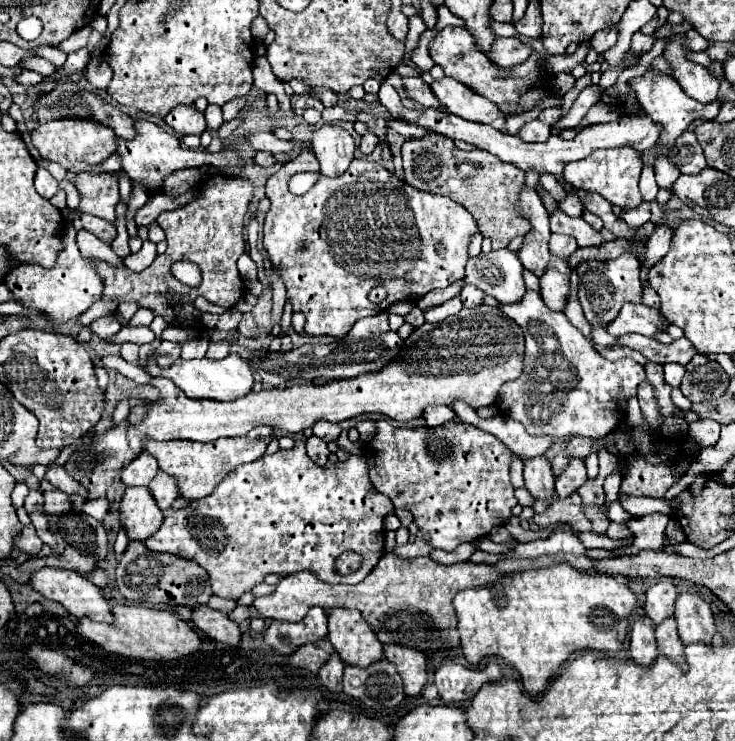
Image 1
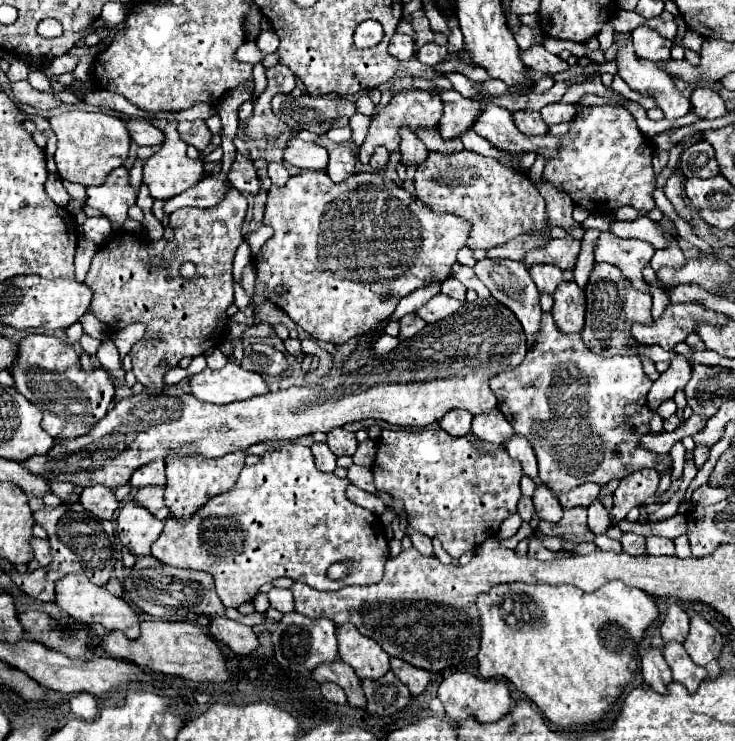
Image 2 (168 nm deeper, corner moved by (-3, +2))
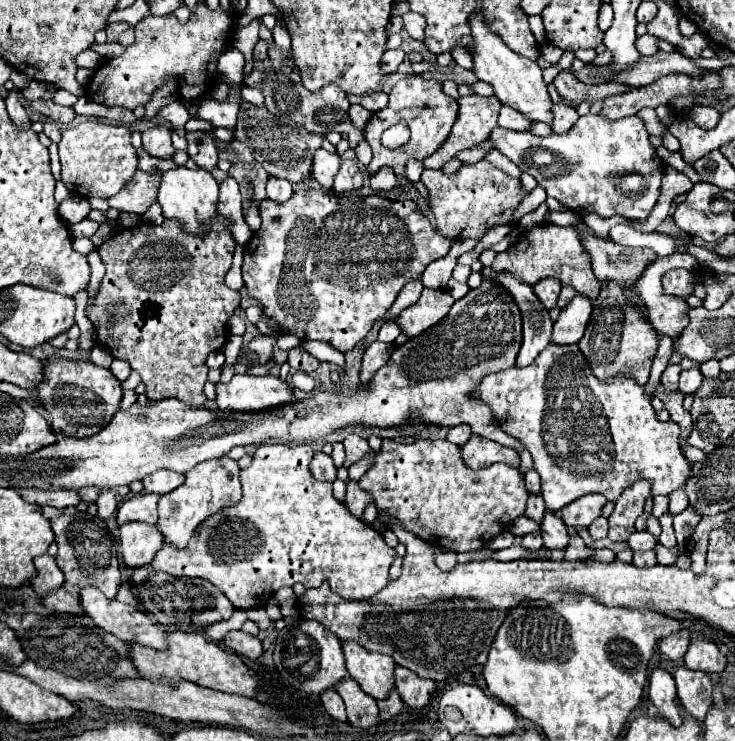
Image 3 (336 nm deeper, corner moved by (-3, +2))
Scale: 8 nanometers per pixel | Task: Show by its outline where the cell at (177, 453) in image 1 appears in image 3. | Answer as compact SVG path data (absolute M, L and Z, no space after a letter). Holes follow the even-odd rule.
M228 457L204 461L196 467L192 467L186 473L184 485L180 485L178 489L174 489L168 495L162 495L158 501L158 523L156 523L156 527L160 529L164 539L168 543L172 543L176 549L184 549L188 545L192 533L196 531L196 527L202 521L206 521L206 517L218 513L224 507L238 505L242 499L238 473L240 473L240 467L236 465L236 461L232 461Z

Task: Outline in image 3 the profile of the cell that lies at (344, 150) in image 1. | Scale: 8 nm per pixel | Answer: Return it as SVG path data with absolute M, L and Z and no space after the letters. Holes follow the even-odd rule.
M342 161L340 173L336 173L336 181L334 181L334 191L338 195L346 195L352 193L356 189L364 187L364 175L358 169L356 161Z

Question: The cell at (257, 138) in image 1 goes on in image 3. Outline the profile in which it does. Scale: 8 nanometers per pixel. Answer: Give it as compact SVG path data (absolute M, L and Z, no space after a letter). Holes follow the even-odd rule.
M318 149L316 157L314 157L314 169L312 169L312 177L324 187L324 189L332 189L334 185L334 175L340 169L340 155L336 153L328 153L326 149Z

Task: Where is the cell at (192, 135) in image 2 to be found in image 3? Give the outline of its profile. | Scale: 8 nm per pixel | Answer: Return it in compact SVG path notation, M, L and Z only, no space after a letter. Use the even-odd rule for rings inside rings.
M194 131L194 133L186 133L188 137L188 149L186 153L190 155L190 159L204 171L212 171L218 163L218 149L214 147L212 139L204 133L204 131Z

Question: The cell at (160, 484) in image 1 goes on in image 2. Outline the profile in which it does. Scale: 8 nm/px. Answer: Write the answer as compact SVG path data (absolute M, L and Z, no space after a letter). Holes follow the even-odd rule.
M148 485L138 489L138 493L134 495L136 501L140 501L140 505L144 505L150 513L154 513L156 517L160 517L162 521L170 517L168 507L164 505L164 487L162 485Z

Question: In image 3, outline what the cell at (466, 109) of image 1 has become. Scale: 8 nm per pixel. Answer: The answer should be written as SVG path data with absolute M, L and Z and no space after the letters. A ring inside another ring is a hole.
M584 115L564 135L536 137L496 127L490 141L524 173L530 173L540 187L570 211L580 215L596 213L600 217L620 215L624 219L644 223L660 197L664 161L648 141L648 131L640 117L620 121L604 121L600 115ZM540 151L550 155L550 161L540 165Z

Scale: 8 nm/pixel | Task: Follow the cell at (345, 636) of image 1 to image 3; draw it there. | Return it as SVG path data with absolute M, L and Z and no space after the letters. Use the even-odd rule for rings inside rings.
M346 641L342 645L346 657L346 669L354 681L374 699L386 699L394 689L396 661L388 655L368 653L358 643Z

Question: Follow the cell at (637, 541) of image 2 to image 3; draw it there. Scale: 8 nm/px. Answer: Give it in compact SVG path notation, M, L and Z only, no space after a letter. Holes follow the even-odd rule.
M638 551L638 553L634 553L634 565L636 567L652 567L652 565L656 565L656 553L654 551Z

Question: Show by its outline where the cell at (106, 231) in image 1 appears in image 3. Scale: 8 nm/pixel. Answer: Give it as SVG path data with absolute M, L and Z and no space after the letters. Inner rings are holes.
M84 219L84 221L76 223L76 225L72 225L70 229L72 229L74 237L92 237L96 233L96 229L98 229L98 223L92 221L92 219Z

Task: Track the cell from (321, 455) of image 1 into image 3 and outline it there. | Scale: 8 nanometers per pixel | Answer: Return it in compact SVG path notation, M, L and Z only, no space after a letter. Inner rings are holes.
M316 453L310 461L310 473L318 481L334 481L336 479L336 467L332 463L332 457L326 453Z

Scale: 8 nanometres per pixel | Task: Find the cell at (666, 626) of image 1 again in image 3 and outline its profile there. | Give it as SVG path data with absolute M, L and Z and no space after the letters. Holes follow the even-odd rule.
M678 667L674 671L674 679L678 685L678 697L686 711L702 723L708 709L712 707L712 681L706 673L692 671L686 667Z

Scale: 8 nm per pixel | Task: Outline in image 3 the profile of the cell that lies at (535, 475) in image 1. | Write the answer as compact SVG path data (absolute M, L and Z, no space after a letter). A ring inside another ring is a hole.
M546 511L544 521L542 521L542 539L544 539L544 547L550 551L564 551L568 547L568 529L564 525L564 521L560 521L558 513Z

